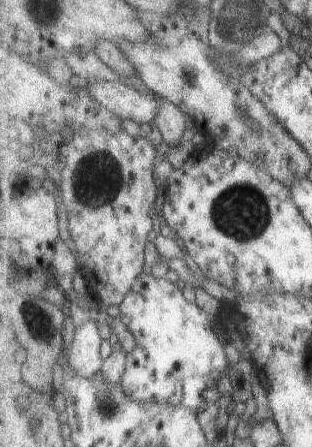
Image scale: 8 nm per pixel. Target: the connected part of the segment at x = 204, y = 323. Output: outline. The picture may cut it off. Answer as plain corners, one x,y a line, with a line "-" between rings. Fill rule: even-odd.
144,273
137,281
133,293
126,297
121,306
121,316
127,328
136,337
136,349
129,353
130,363
121,382
124,391
140,403
170,403
174,407
188,407
196,413
206,411
210,403
206,401
206,389
216,386
220,377
228,377
231,368
230,357
226,353
226,345
216,333
214,324
217,317
210,315
198,303
190,302
185,291
172,283
170,279
158,278
154,273

